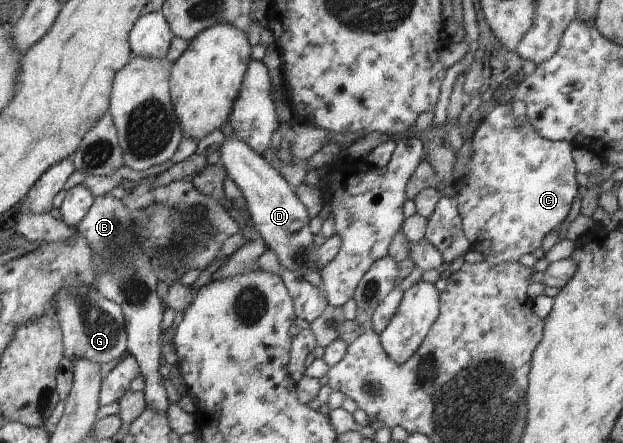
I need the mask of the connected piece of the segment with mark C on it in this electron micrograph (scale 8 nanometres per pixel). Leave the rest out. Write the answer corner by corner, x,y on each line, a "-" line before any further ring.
511,104
492,108
475,129
471,140
470,157
462,175
452,183
455,194
450,197
459,211
470,250
480,251
490,265
518,262
526,253
539,254
542,240
560,227
578,195
576,166
571,154
574,146
567,141
542,137
528,120
518,125

